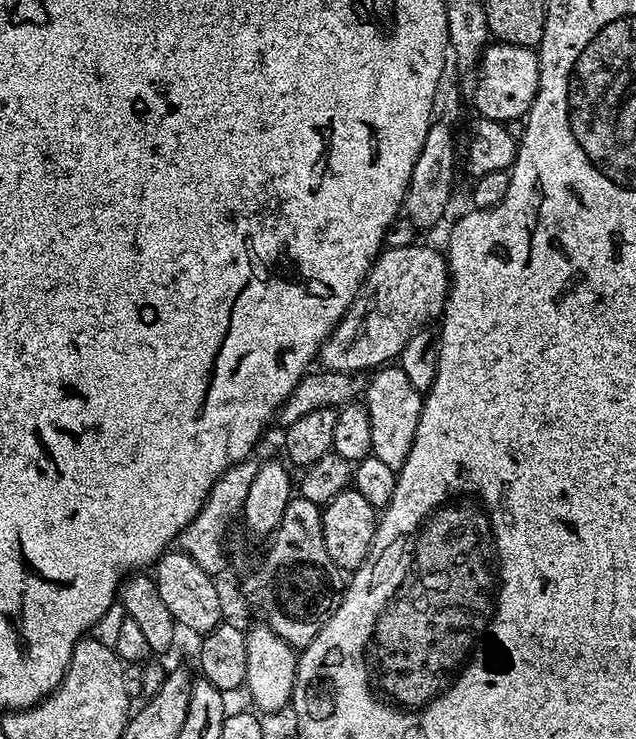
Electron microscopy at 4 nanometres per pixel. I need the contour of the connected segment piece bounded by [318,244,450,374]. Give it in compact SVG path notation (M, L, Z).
M424 244L385 247L364 279L358 307L349 308L320 347L319 367L326 372L364 374L395 361L419 328L427 328L443 317L449 283L443 251L435 252Z

